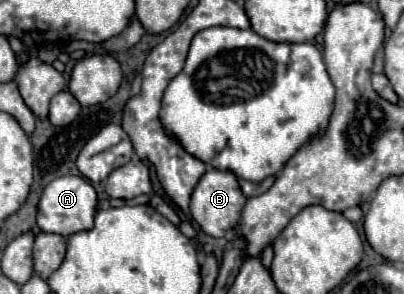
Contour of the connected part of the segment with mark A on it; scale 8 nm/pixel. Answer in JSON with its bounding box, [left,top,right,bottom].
[36,175,98,237]

